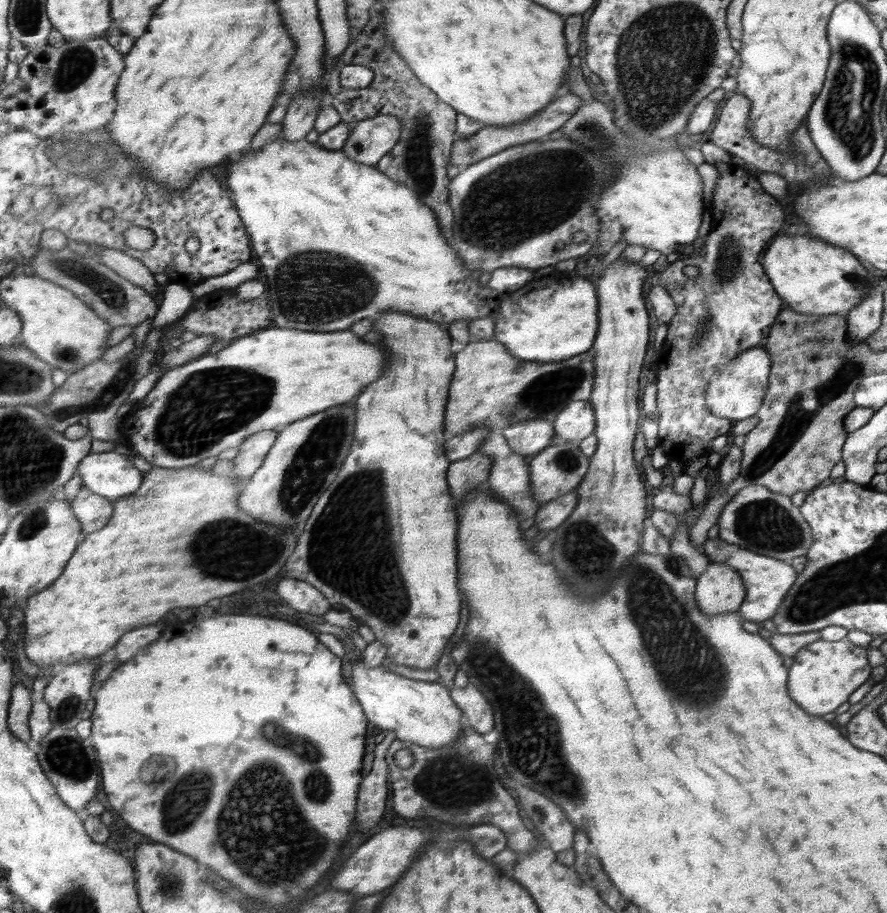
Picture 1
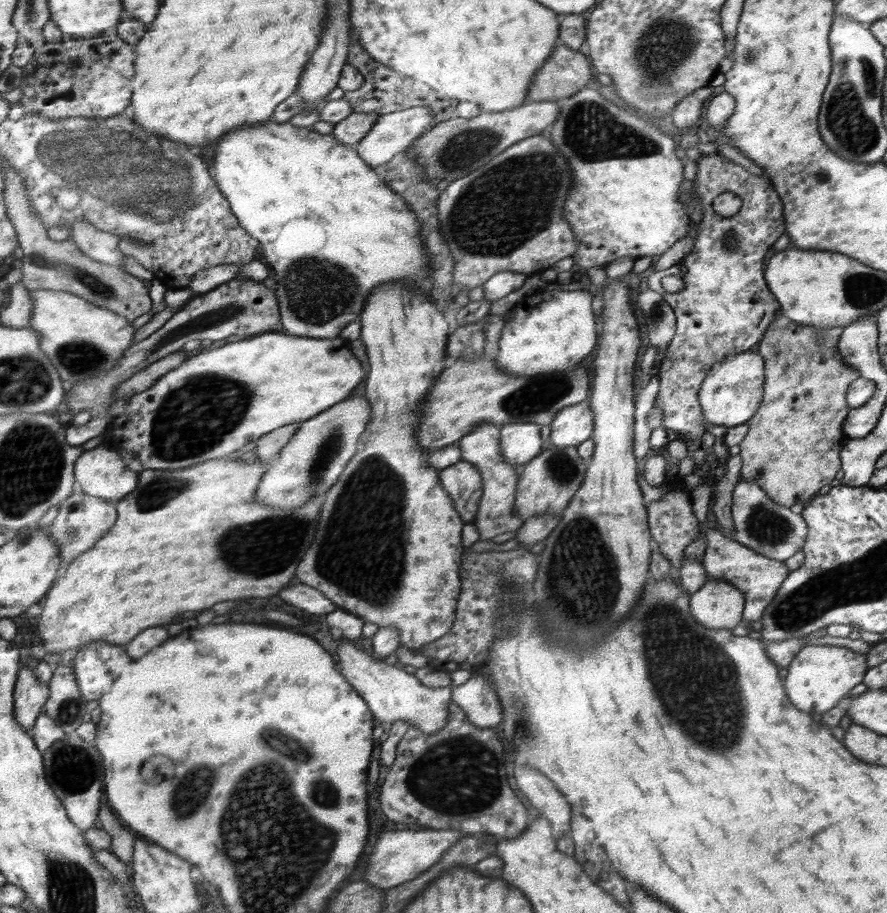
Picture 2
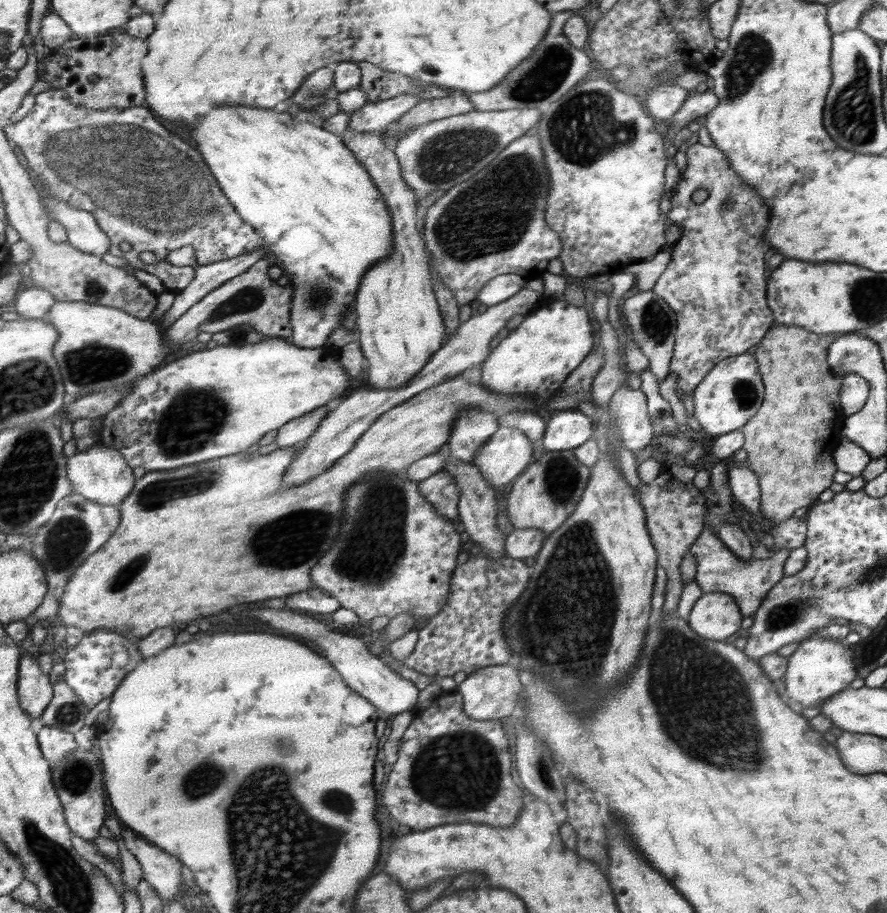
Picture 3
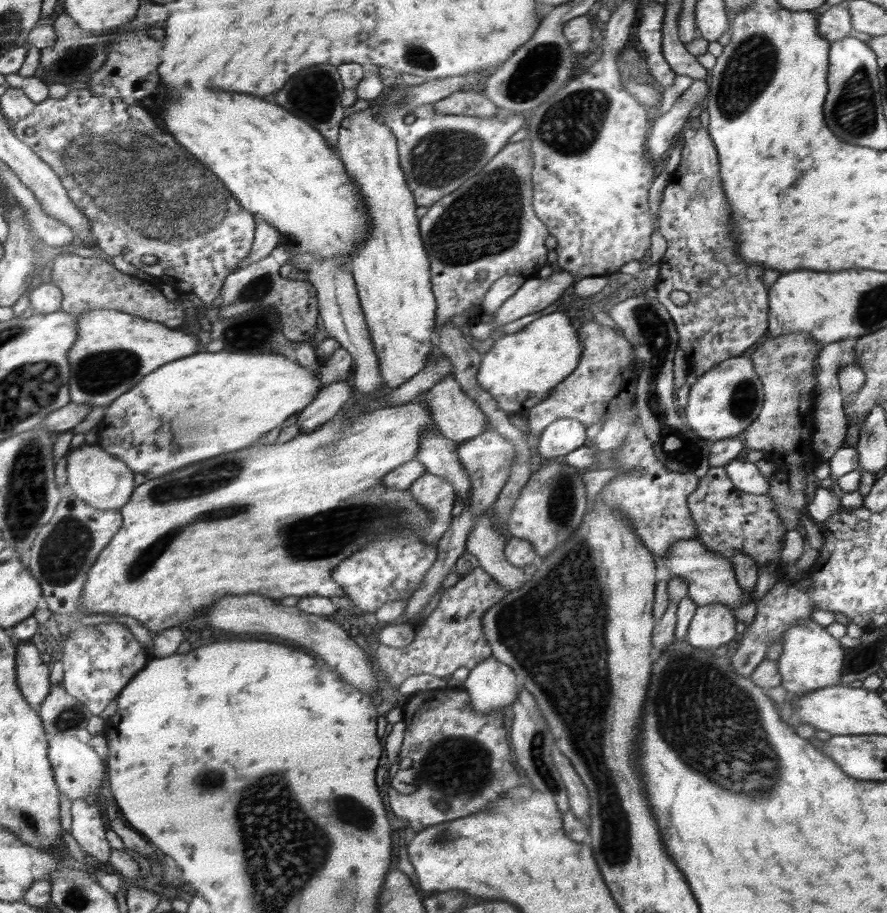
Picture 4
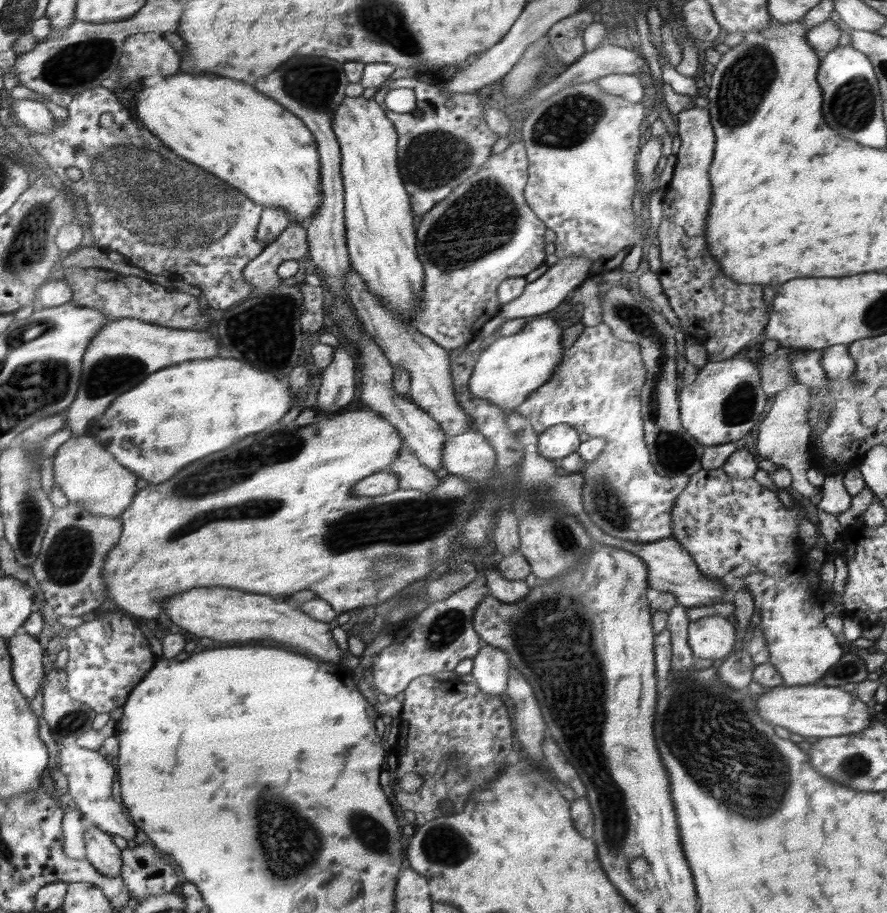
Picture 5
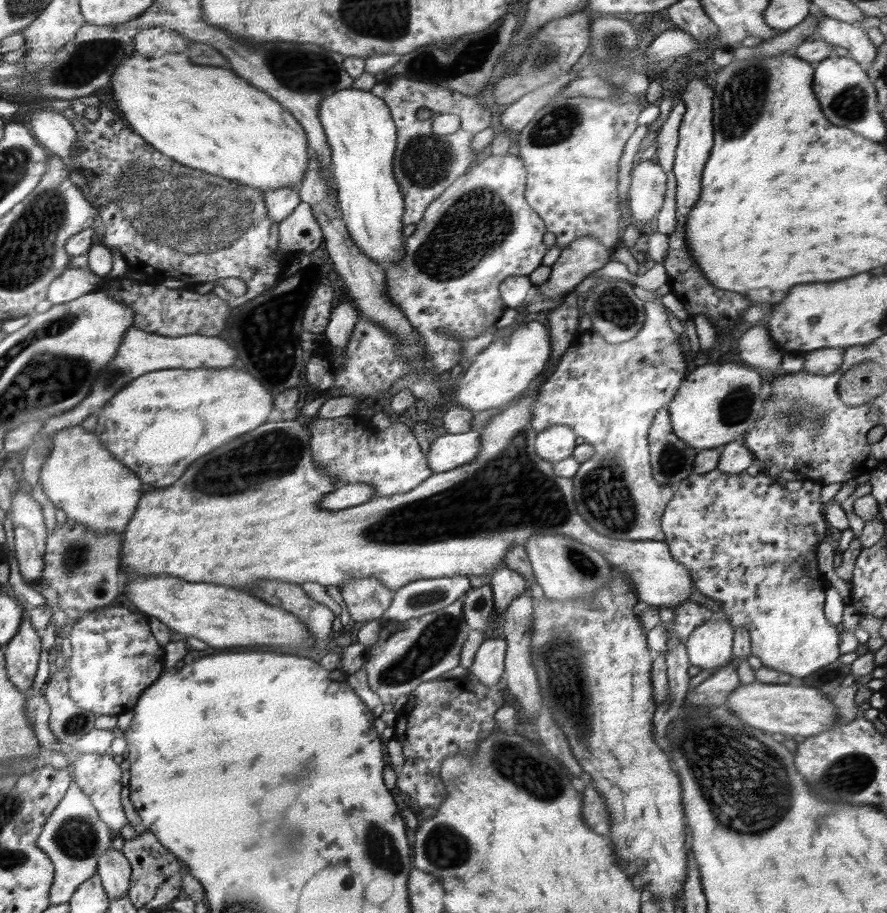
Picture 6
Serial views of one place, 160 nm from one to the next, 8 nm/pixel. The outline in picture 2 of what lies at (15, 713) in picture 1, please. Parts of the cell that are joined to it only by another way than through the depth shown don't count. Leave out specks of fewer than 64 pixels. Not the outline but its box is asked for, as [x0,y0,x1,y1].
[16,667,50,728]

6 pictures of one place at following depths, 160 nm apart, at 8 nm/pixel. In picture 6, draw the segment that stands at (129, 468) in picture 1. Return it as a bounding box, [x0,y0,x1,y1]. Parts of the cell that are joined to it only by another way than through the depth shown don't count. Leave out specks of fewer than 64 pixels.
[39,427,142,536]

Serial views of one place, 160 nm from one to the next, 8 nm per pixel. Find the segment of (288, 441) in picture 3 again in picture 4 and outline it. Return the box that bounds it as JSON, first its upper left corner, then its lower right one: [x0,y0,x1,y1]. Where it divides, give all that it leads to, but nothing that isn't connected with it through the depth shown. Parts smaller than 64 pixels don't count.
[294,380,352,434]

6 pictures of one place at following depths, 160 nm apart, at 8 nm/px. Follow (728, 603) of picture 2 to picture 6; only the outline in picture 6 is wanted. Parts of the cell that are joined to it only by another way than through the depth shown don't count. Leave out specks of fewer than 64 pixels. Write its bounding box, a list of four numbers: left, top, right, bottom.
[686,616,733,671]

